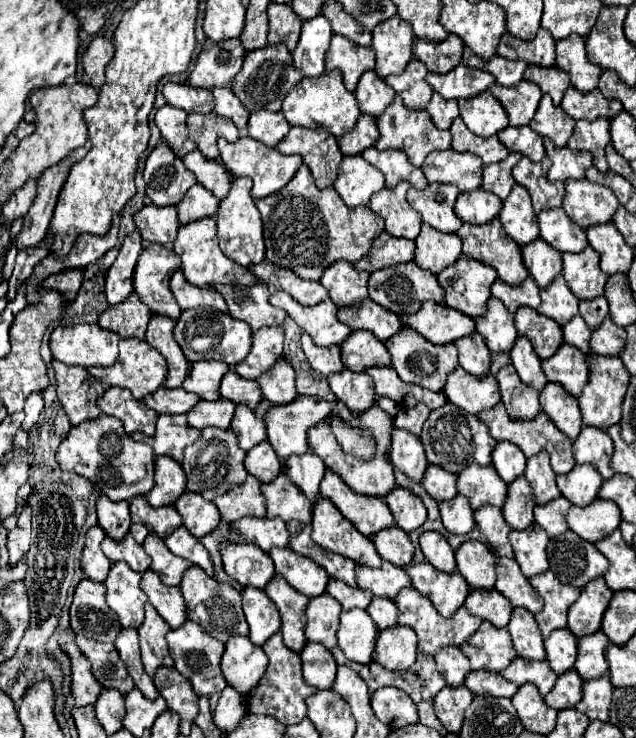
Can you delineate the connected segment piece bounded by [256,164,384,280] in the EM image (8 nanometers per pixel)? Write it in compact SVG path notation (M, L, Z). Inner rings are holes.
M306 164L276 194L256 202L266 240L266 260L296 272L304 280L320 280L324 270L338 260L356 264L370 252L372 240L384 232L384 220L370 208L348 208L334 188L318 190Z

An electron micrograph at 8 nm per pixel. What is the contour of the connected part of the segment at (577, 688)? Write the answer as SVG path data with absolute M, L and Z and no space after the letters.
M572 668L572 670L564 672L562 676L558 676L556 686L548 692L544 702L556 710L574 708L582 700L582 684L584 682L582 682L580 674Z

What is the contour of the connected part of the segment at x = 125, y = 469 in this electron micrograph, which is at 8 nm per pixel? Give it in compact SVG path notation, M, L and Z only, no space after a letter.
M98 416L92 422L72 426L66 440L56 452L62 470L76 472L94 482L110 500L130 500L144 496L154 488L154 452L144 442L132 440L120 420Z

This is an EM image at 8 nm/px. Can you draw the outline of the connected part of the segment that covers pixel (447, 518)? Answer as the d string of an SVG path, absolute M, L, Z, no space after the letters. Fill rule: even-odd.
M456 496L448 502L440 504L440 516L444 522L444 528L450 534L470 534L476 528L474 522L474 510L470 508L468 500L464 496Z

